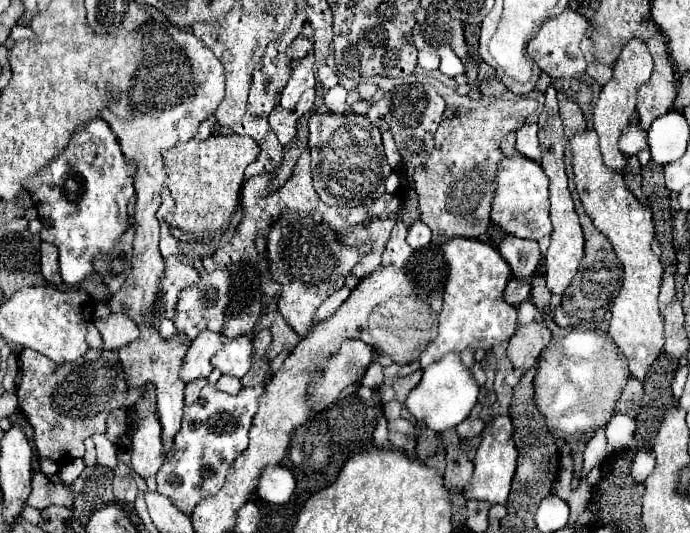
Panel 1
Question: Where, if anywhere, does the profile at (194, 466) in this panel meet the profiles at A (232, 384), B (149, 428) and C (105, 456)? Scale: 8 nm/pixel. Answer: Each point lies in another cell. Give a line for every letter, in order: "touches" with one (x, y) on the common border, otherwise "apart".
A: touches (226, 391)
B: touches (161, 465)
C: apart

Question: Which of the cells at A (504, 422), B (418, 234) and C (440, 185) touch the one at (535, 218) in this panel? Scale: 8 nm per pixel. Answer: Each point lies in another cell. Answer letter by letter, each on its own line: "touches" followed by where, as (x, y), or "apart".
A: apart
B: apart
C: touches (495, 186)

